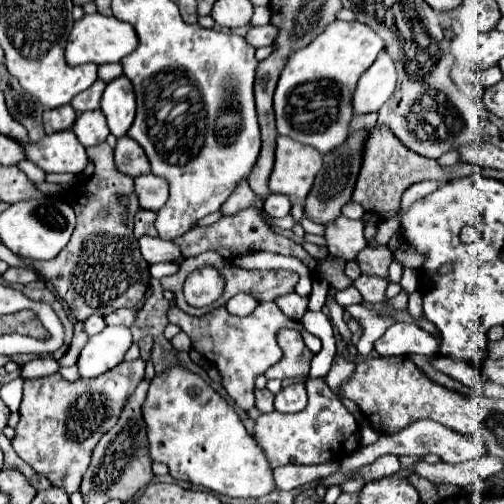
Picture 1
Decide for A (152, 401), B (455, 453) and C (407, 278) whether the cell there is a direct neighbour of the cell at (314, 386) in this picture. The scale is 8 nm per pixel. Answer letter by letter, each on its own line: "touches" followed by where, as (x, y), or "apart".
A: touches (263, 451)
B: touches (351, 454)
C: apart

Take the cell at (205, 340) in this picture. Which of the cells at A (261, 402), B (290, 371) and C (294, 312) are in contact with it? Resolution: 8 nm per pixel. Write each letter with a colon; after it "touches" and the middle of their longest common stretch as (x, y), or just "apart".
A: touches (254, 396)
B: touches (280, 347)
C: touches (286, 314)

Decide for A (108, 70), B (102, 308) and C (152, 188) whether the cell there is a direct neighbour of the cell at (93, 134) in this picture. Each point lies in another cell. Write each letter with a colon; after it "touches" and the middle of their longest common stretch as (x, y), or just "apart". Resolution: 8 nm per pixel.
A: apart
B: touches (96, 144)
C: apart

